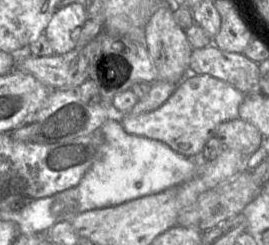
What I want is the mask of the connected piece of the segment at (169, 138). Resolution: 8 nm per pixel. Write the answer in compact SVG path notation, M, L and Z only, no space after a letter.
M189 73L176 87L173 94L158 109L141 115L118 115L124 130L133 135L159 140L175 152L199 160L205 143L214 136L215 128L229 120L239 118L239 106L245 95L231 84L208 74Z

